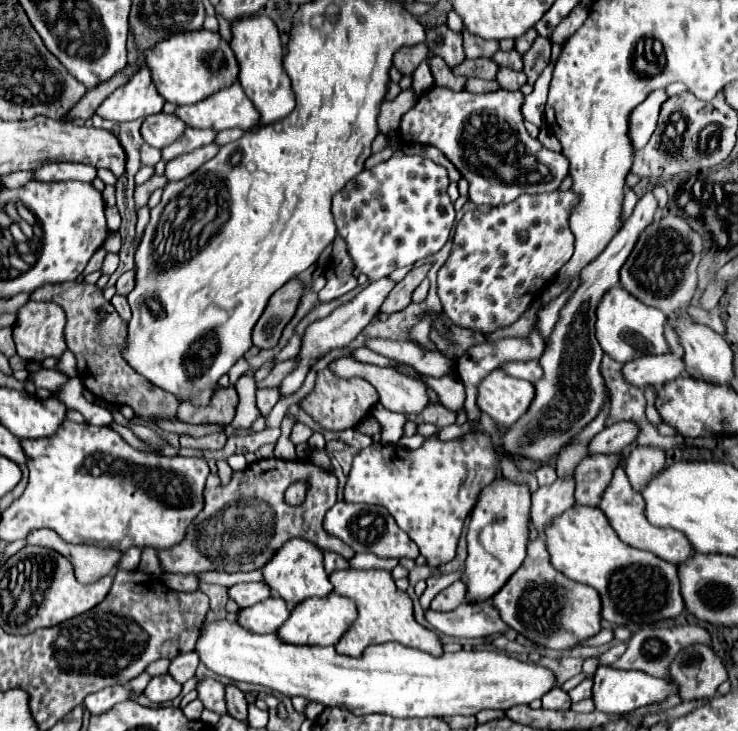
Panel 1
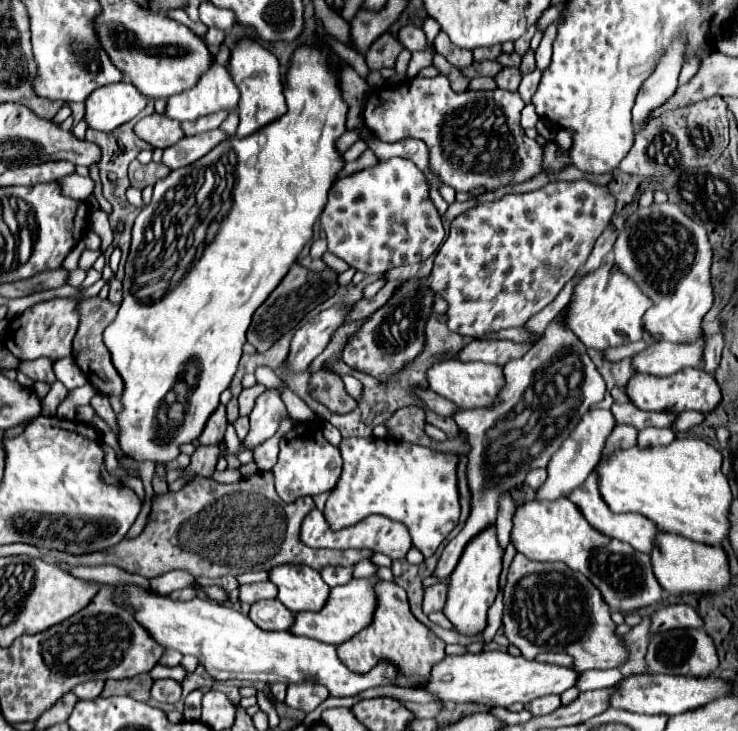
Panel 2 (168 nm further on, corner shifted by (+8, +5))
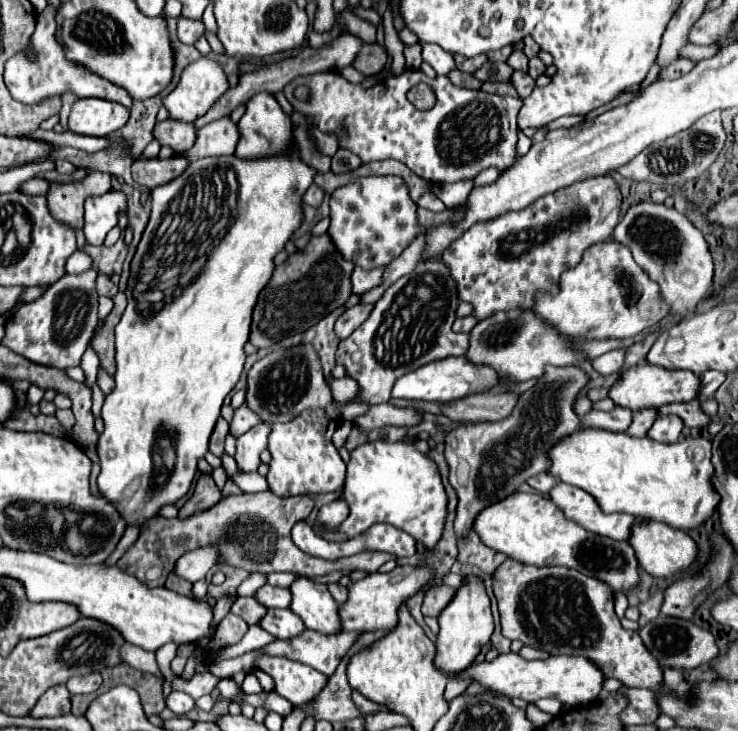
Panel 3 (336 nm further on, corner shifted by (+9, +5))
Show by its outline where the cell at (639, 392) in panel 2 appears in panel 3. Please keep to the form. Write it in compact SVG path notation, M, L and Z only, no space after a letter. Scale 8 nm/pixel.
M648 363L648 365L636 365L632 369L626 369L620 375L620 379L614 383L614 387L608 391L608 397L620 407L640 411L646 407L662 407L666 403L696 399L698 383L700 383L700 377L690 371L672 371L672 369L664 369Z

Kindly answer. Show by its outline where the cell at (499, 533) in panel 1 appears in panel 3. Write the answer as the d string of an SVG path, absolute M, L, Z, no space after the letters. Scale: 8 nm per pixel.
M466 577L466 585L462 585L452 599L452 603L440 613L438 617L440 633L436 637L436 657L434 665L446 675L458 675L464 669L468 669L480 649L490 641L490 635L494 631L494 619L490 611L490 599L484 591L484 585L478 577Z

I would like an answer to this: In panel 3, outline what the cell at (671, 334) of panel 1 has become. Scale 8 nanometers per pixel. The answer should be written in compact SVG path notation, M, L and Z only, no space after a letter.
M610 351L610 353L604 353L596 359L592 359L592 367L600 373L600 375L610 375L610 373L616 373L622 369L622 363L624 363L624 351Z

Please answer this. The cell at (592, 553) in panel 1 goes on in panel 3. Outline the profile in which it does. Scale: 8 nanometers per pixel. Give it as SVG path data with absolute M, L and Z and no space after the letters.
M516 491L482 509L472 527L486 547L526 565L570 567L608 583L614 591L628 591L638 583L638 561L628 541L612 541L602 539L600 535L590 535L590 531L562 515L562 511L558 511L558 507L542 495Z

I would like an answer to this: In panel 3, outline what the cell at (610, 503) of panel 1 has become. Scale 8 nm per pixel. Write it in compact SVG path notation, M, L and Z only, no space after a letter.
M558 483L550 491L550 501L558 509L562 509L564 515L568 515L570 519L574 519L578 525L582 525L586 531L594 535L608 537L614 541L626 541L630 537L630 527L634 523L632 515L620 517L620 515L602 513L602 509L594 503L594 499L590 499L590 495L586 495L586 491L578 487Z

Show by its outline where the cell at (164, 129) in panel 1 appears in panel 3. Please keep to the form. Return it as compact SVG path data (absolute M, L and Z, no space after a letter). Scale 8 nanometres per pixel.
M166 119L156 123L154 137L162 143L172 147L174 151L188 151L196 143L196 125L194 123L184 123L176 119Z

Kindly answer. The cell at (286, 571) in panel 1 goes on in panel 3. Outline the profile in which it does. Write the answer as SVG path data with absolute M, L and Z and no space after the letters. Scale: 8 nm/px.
M306 577L292 583L292 605L290 609L302 617L304 625L322 635L336 635L342 631L340 607L330 595L326 585L316 585Z

